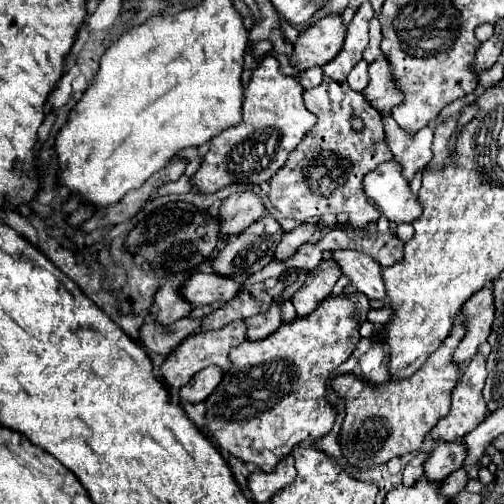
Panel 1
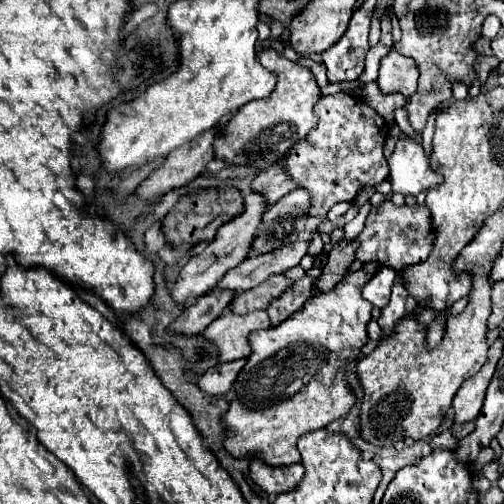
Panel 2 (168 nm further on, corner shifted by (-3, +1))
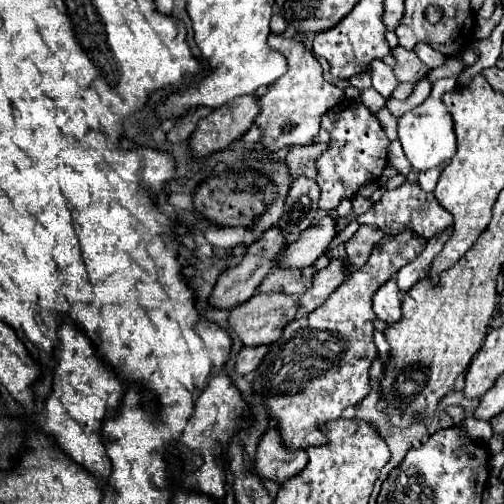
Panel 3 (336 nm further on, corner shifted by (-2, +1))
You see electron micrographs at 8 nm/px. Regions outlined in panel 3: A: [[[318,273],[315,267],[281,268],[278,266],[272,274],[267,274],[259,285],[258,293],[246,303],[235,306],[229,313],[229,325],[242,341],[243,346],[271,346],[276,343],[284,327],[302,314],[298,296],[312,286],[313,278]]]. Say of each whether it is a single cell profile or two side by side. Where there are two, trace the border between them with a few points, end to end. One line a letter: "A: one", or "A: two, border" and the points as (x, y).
A: two, border (258, 292), (284, 292), (297, 296)

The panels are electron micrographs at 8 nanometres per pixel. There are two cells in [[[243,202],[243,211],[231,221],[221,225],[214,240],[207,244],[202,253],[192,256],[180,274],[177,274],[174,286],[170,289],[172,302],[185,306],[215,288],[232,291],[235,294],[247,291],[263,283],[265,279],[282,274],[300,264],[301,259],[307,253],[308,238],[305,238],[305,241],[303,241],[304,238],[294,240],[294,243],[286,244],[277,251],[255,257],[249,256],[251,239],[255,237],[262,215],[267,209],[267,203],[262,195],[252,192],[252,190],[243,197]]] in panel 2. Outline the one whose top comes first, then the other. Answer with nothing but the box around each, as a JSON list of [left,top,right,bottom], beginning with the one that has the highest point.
[[170,190,267,306],[217,238,309,294]]

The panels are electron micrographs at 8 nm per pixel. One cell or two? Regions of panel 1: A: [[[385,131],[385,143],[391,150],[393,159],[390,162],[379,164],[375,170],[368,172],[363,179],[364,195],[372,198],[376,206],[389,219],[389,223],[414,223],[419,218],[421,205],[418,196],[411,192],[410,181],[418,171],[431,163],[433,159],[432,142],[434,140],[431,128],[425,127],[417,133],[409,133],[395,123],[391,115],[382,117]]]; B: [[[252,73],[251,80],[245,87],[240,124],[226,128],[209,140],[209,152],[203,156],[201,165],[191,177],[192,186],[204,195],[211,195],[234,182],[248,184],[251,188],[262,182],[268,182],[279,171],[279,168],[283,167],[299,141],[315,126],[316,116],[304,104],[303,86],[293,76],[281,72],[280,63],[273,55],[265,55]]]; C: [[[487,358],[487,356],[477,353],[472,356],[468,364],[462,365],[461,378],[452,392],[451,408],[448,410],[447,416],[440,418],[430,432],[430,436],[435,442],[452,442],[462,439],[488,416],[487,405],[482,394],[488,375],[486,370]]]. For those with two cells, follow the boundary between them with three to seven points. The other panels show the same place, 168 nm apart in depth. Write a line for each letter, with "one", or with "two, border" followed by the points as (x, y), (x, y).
A: two, border (393, 159), (399, 165), (401, 174), (410, 180)
B: one
C: one

